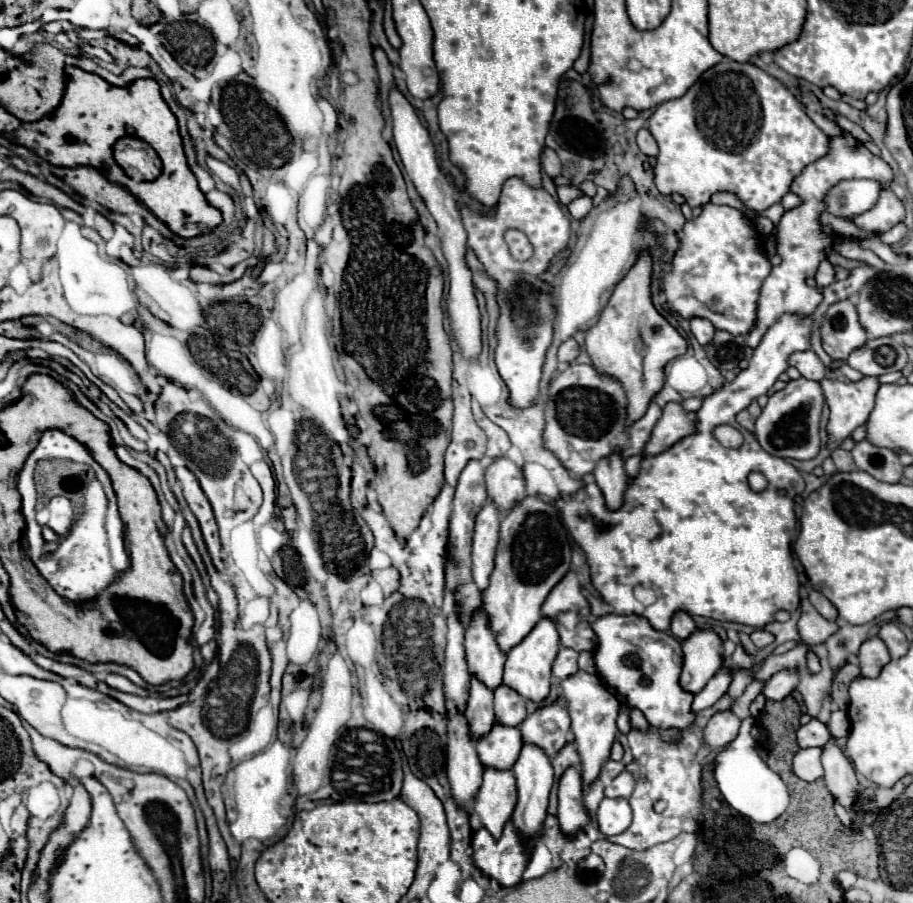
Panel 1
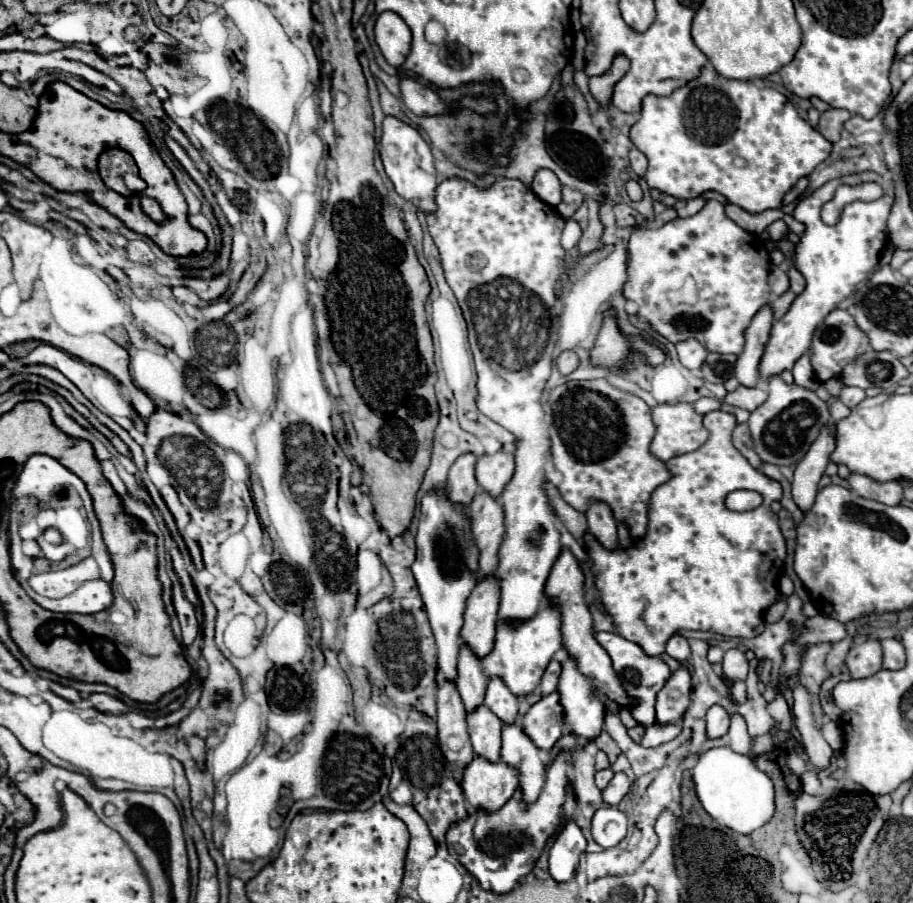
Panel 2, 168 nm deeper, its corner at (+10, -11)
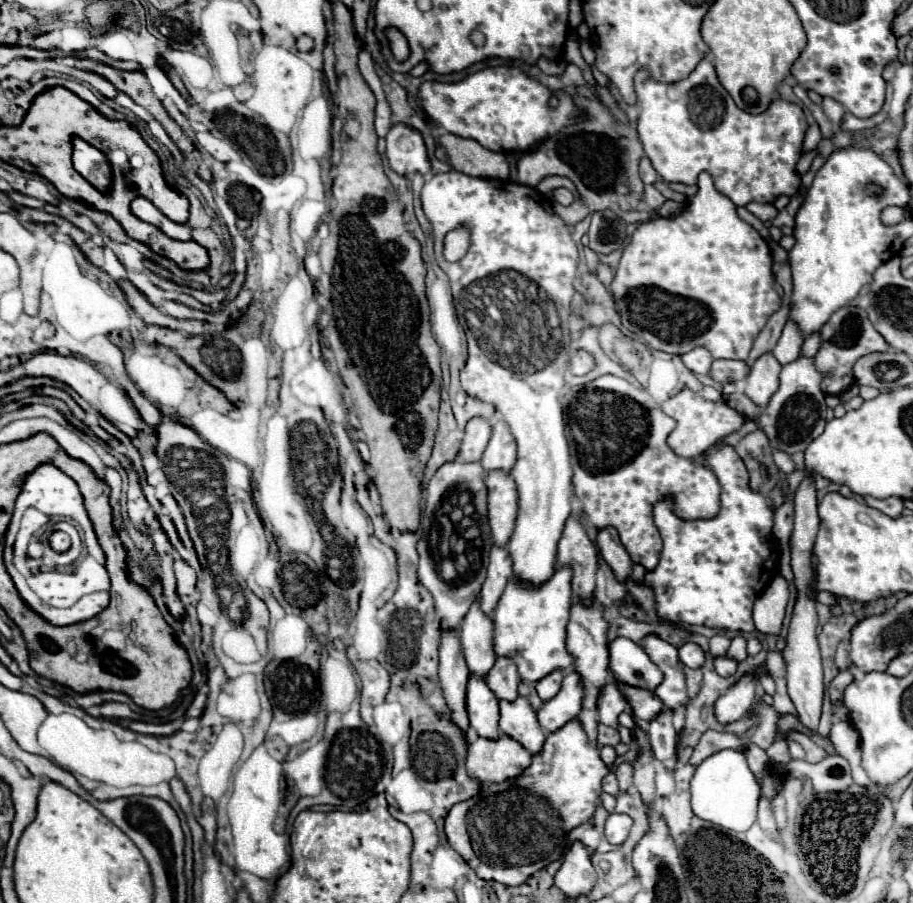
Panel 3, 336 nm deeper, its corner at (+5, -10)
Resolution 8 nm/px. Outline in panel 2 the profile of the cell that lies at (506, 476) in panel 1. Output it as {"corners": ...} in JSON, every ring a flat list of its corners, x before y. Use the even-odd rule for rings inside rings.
{"corners":[[500,449,494,455,482,455,476,463,476,481,492,497,498,497,514,475,514,455]]}

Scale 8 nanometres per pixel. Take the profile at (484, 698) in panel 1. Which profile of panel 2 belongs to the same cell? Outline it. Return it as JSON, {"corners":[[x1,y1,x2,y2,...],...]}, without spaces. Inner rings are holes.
{"corners":[[460,645,460,657,458,657,458,677,456,687,462,695,466,711,474,711,482,701,486,693,488,677,482,671,480,659,468,649,468,645]]}

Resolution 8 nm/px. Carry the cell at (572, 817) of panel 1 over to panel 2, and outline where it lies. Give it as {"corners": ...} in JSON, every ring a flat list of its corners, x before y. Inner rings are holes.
{"corners":[[568,821,566,827,558,833,550,849,550,875,558,883,566,883,576,875,580,855,586,849,586,839,582,831]]}

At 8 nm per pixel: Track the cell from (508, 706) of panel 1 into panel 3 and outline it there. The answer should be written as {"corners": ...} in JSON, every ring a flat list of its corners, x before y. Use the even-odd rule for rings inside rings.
{"corners":[[497,658,493,670,487,676,487,686,491,688,491,692,499,700,513,702,519,696,519,692,517,692,519,684,521,684,521,678,517,676,517,668,515,668,513,660]]}

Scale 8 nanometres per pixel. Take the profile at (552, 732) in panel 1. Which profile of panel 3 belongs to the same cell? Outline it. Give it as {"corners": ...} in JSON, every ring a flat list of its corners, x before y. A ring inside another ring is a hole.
{"corners":[[571,672,563,678,561,690,557,696,547,700,541,710,537,712,539,724,545,732,553,734,559,728,563,728,567,722,575,720,581,712,581,702,583,702,583,688,581,688,581,678]]}

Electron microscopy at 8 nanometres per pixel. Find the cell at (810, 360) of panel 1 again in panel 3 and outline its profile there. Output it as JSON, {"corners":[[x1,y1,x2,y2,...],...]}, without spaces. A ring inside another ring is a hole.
{"corners":[[819,332,811,334,809,338,805,338,803,346,801,346,801,356,805,358,813,358,817,354,817,348,821,346,821,338,819,338]]}

